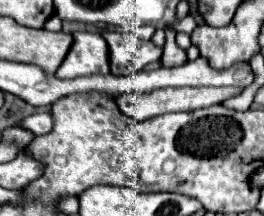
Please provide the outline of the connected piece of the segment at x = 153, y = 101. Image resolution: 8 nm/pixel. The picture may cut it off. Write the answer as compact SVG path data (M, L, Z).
M184 86L184 88L164 88L144 96L136 96L136 94L118 96L116 104L122 114L130 116L140 124L154 116L198 110L212 104L220 104L226 98L236 96L238 92L240 88L186 88Z

